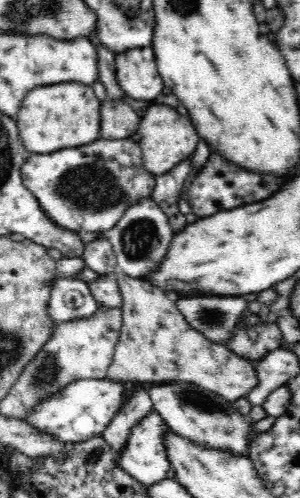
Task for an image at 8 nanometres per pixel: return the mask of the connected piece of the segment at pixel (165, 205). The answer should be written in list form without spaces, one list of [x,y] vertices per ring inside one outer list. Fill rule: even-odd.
[[[193,153],[181,162],[177,162],[169,172],[156,175],[156,183],[151,194],[156,206],[168,216],[174,236],[187,228],[186,216],[179,212],[178,202],[182,197],[181,190],[187,182],[187,176],[191,172]]]

